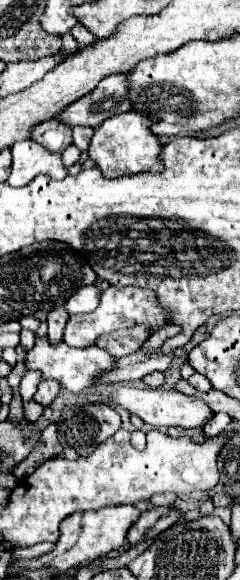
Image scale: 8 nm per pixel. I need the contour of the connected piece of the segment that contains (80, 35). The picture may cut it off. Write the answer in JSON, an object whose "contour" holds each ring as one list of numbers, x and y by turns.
{"contour":[[76,23,74,27,72,27,72,31,70,31,72,35,74,35,74,39,80,43,80,45,90,45,90,43,94,43,96,41,96,37,82,25,82,23]]}

